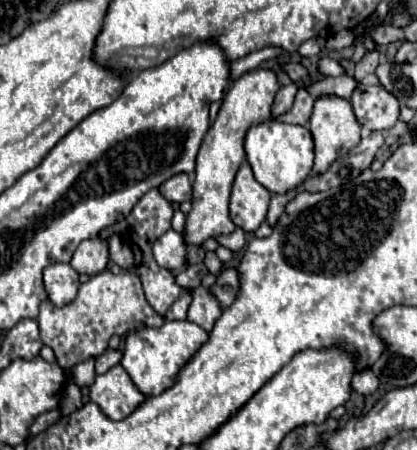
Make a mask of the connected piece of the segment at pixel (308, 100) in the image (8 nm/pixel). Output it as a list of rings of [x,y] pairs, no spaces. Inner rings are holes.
[[[299,88],[293,108],[289,112],[281,114],[277,120],[287,122],[287,124],[301,124],[301,126],[305,126],[309,122],[311,112],[313,112],[313,98],[311,98],[311,94],[305,88]]]

